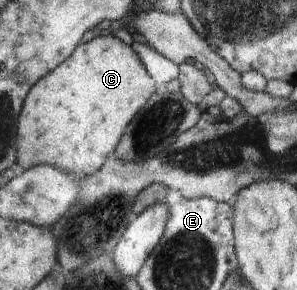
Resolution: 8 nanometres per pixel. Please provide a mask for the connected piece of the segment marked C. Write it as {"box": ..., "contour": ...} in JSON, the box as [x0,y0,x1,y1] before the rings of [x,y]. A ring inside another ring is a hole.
{"box":[17,35,155,177],"contour":[[[112,35],[90,36],[83,44],[78,44],[73,54],[66,64],[60,64],[54,72],[38,80],[26,96],[21,108],[22,124],[18,124],[17,129],[17,164],[24,171],[42,164],[82,177],[92,175],[106,164],[106,156],[120,141],[128,122],[152,97],[155,81],[146,74],[138,54],[118,38],[112,38]]]}

